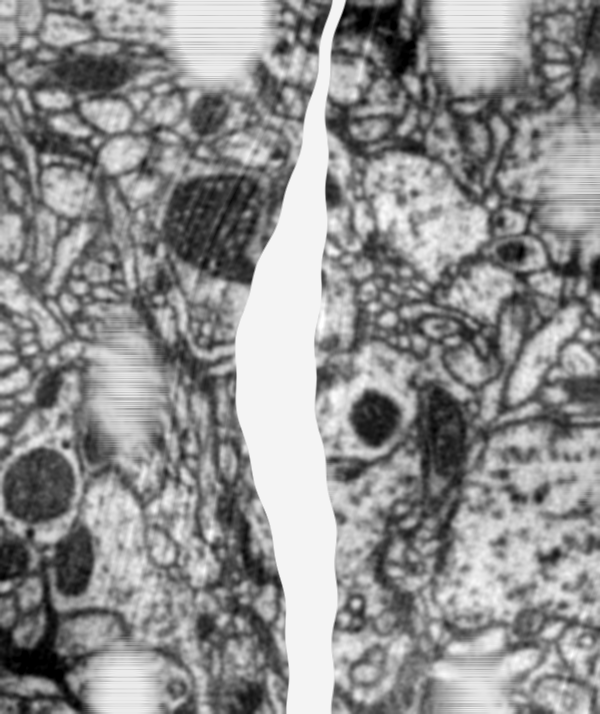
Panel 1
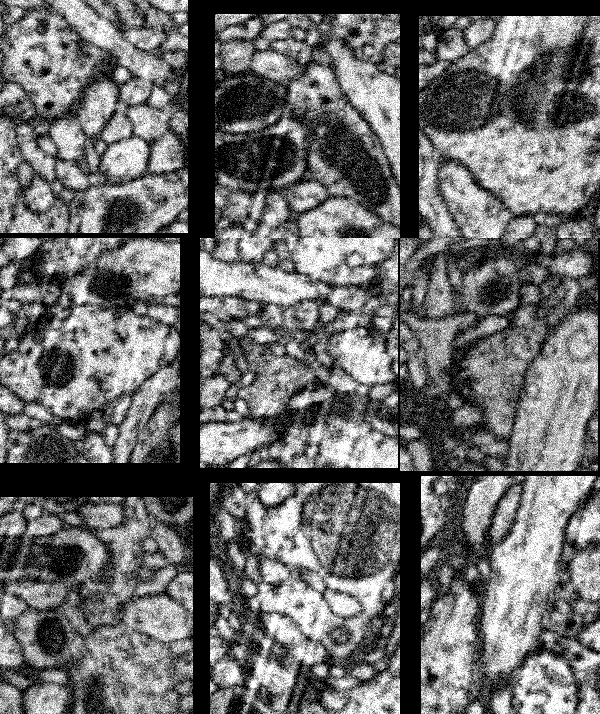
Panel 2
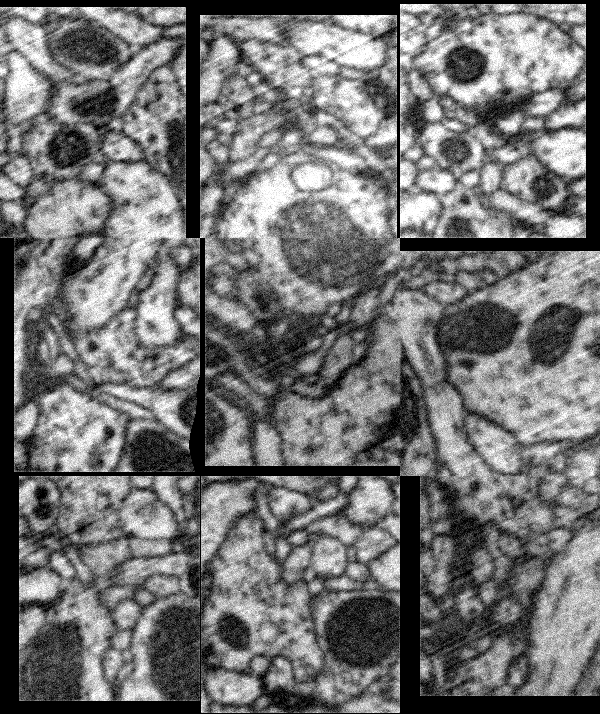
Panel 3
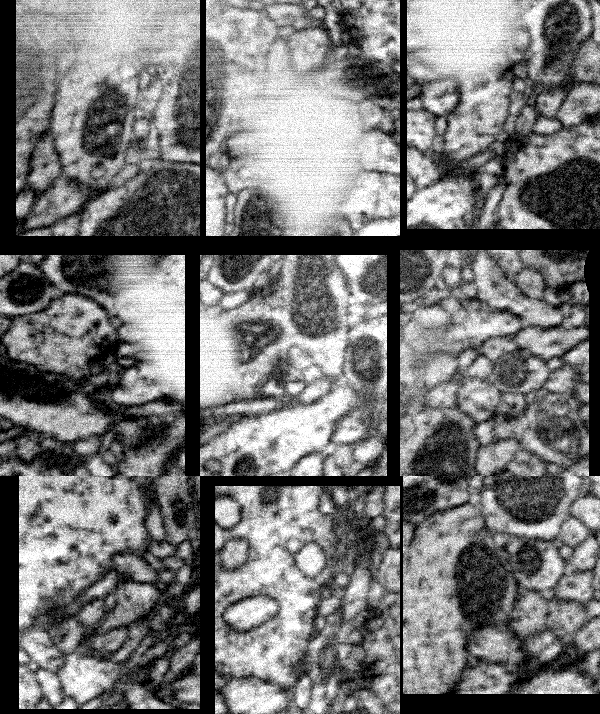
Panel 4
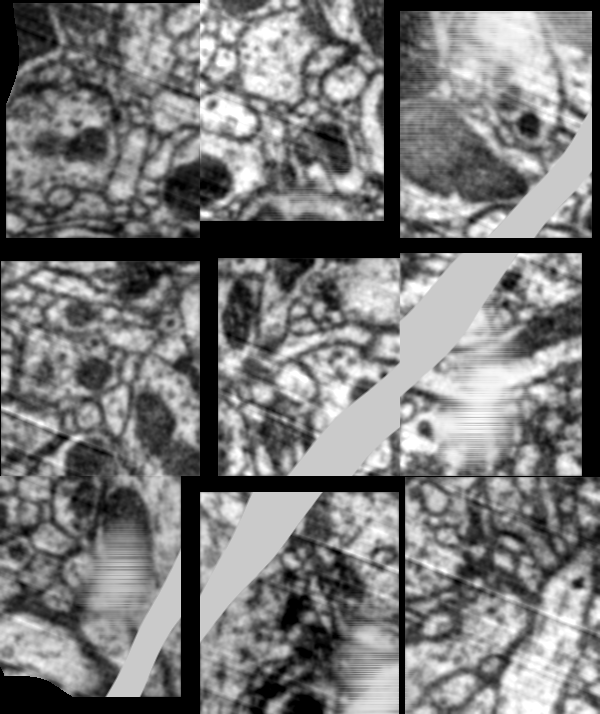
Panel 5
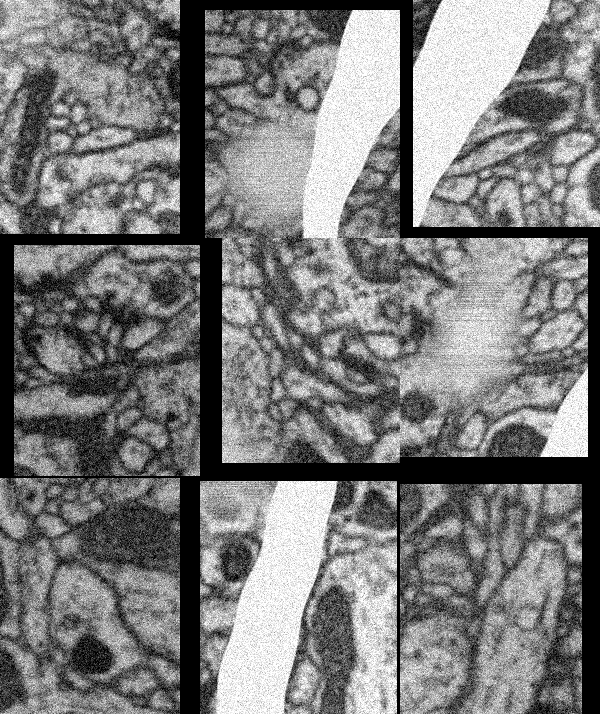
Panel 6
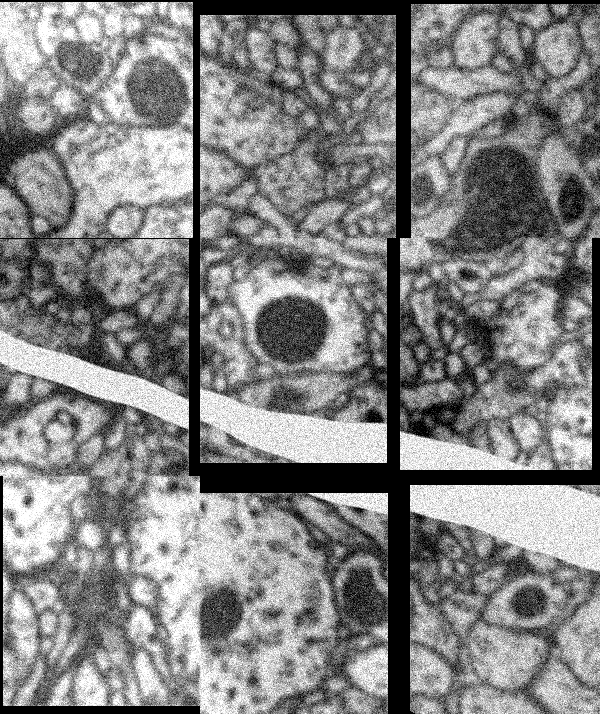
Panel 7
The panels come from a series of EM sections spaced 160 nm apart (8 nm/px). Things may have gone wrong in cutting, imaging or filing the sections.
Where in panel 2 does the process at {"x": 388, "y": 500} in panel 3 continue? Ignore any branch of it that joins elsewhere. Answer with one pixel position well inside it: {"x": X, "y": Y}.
{"x": 98, "y": 103}

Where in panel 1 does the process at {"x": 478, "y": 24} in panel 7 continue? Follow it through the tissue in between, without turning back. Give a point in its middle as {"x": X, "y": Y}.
{"x": 67, "y": 191}

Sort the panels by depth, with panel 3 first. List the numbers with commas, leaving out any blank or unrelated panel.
3, 2, 6, 5, 4, 1, 7

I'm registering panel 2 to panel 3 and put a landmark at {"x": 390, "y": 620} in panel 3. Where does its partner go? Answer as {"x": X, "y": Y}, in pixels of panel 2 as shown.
{"x": 147, "y": 205}

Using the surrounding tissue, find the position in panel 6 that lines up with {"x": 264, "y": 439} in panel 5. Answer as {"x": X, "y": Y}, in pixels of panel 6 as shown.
{"x": 260, "y": 241}

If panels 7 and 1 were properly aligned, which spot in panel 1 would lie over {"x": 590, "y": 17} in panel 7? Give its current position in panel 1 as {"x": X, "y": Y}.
{"x": 61, "y": 71}

